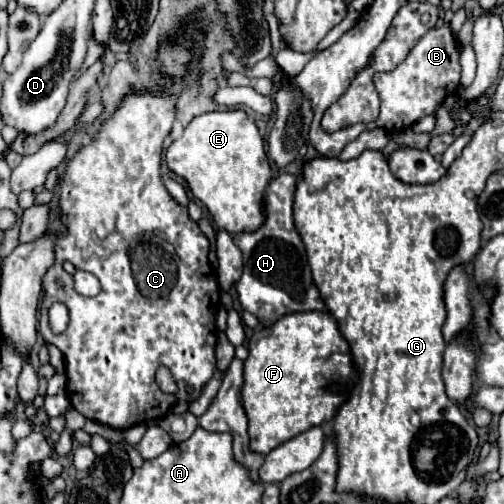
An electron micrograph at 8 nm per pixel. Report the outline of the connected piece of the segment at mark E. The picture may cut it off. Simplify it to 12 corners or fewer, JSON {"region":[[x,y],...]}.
{"region":[[206,112],[168,146],[218,228],[254,232],[272,178],[246,112]]}

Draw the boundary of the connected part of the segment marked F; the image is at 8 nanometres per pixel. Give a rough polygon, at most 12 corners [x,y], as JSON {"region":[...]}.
{"region":[[328,312],[248,342],[240,402],[268,454],[332,420],[356,368]]}

